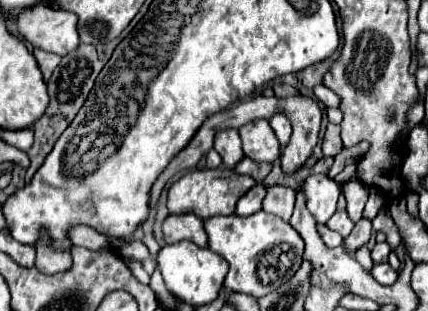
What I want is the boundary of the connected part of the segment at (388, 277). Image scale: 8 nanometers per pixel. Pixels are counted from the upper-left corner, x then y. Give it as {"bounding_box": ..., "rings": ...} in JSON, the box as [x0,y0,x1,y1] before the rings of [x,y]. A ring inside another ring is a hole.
{"bounding_box":[372,262,398,286],"rings":[[[382,262],[382,264],[376,264],[376,266],[372,268],[372,276],[374,276],[376,282],[380,282],[380,284],[388,284],[388,286],[390,286],[392,282],[396,282],[398,272],[392,270],[392,266],[390,266],[388,262]]]}

